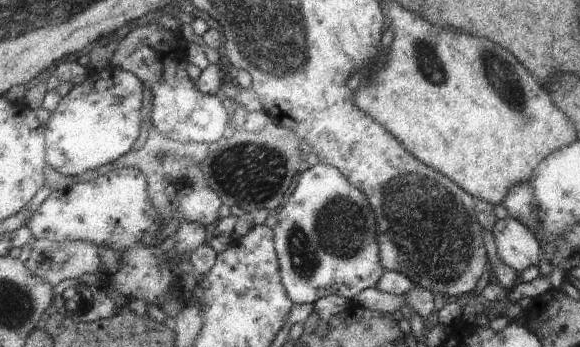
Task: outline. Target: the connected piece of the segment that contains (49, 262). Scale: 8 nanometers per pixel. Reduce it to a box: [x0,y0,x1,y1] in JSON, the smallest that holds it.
[25,240,104,288]

